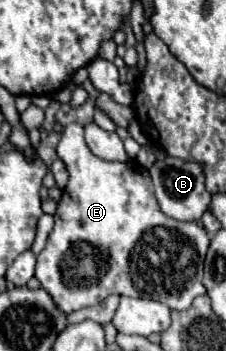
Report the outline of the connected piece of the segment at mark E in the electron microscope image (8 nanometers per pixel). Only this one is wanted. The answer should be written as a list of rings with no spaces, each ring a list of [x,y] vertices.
[[[81,124],[65,126],[57,156],[63,160],[69,182],[57,204],[55,226],[45,248],[37,256],[35,278],[53,296],[63,312],[97,306],[111,294],[149,298],[167,304],[171,310],[187,310],[197,296],[205,294],[203,260],[209,248],[207,232],[195,222],[179,222],[159,210],[149,172],[139,162],[107,162],[97,158],[83,138]]]

